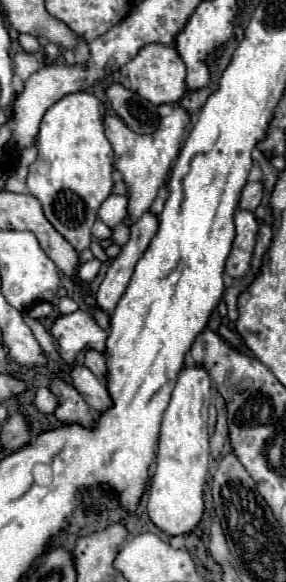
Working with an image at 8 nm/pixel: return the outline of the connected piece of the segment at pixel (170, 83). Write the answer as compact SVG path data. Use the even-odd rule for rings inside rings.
M152 43L152 45L140 49L140 53L132 61L128 61L126 69L128 69L128 79L130 79L130 91L138 93L140 97L148 99L154 105L176 103L188 93L186 67L174 47L164 47L160 43Z

